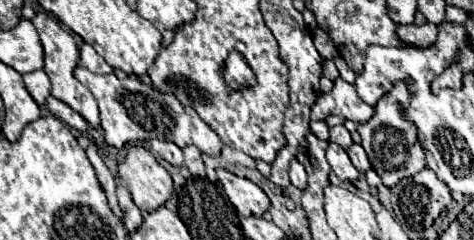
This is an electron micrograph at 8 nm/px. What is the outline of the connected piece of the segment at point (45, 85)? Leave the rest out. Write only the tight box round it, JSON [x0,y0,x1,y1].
[23,70,51,96]

